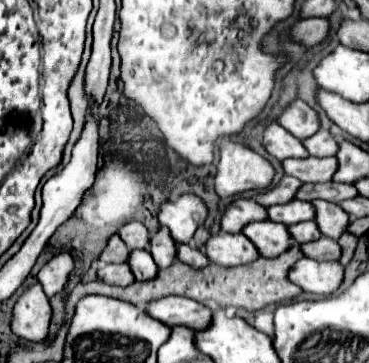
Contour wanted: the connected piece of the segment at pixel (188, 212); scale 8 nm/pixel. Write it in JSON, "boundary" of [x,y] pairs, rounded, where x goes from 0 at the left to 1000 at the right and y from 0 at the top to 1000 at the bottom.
{"boundary":[[[493,534],[477,556],[444,556],[428,584],[428,612],[455,623],[461,650],[477,667],[515,667],[531,628],[553,612],[564,579],[553,556],[526,534]]]}

